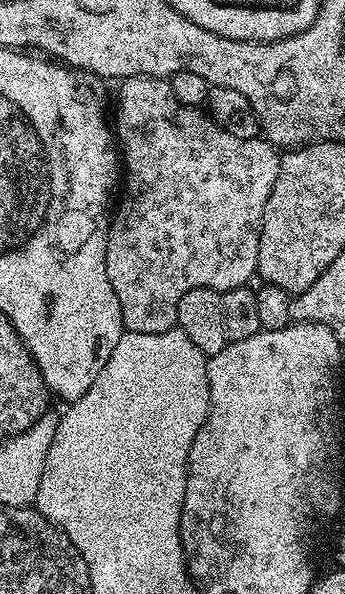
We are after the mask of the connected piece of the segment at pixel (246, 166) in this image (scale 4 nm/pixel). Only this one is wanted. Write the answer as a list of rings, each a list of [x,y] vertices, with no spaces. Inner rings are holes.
[[[138,75],[135,79],[124,79],[118,84],[119,87],[119,100],[114,100],[113,111],[115,107],[115,119],[113,115],[113,135],[117,140],[118,150],[121,152],[121,167],[125,172],[125,178],[121,183],[121,191],[123,187],[123,200],[118,200],[117,206],[114,208],[113,214],[109,219],[109,226],[107,228],[107,252],[105,253],[105,265],[109,273],[109,285],[113,285],[113,293],[117,293],[117,301],[121,305],[121,317],[123,318],[123,326],[128,331],[136,331],[137,333],[165,333],[172,330],[178,321],[178,301],[180,301],[183,294],[189,292],[191,289],[198,287],[208,287],[217,292],[225,292],[234,287],[246,287],[252,281],[253,276],[257,271],[257,253],[259,252],[259,230],[263,224],[263,214],[265,213],[265,205],[269,201],[269,193],[273,189],[273,185],[277,181],[277,173],[279,172],[279,160],[281,158],[280,152],[272,147],[267,142],[266,138],[256,137],[253,139],[246,139],[245,137],[233,137],[233,133],[225,133],[225,129],[221,129],[214,121],[211,120],[210,115],[204,113],[197,107],[186,107],[181,105],[181,101],[177,101],[177,97],[173,97],[173,89],[170,82],[166,78],[153,79],[150,75]]]

